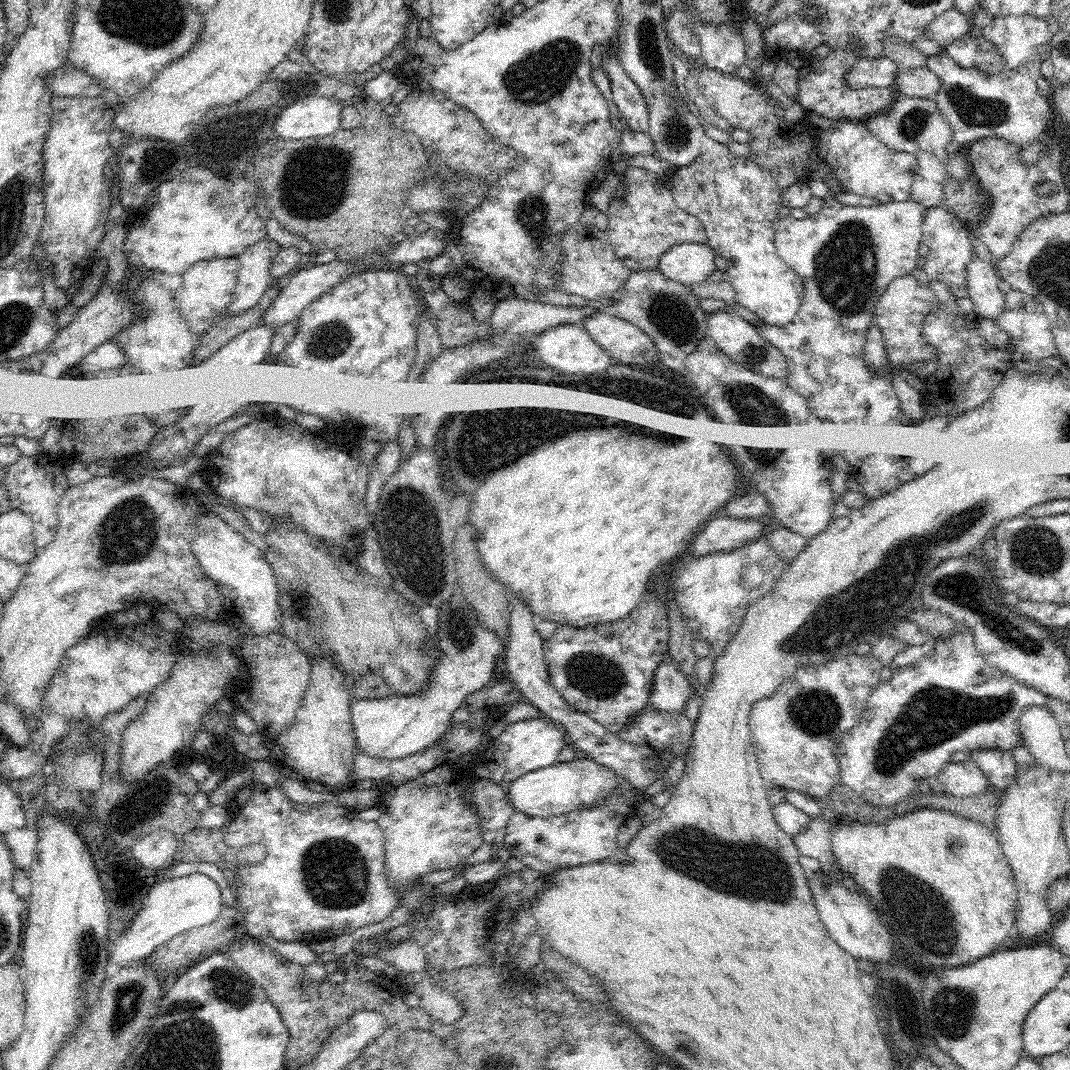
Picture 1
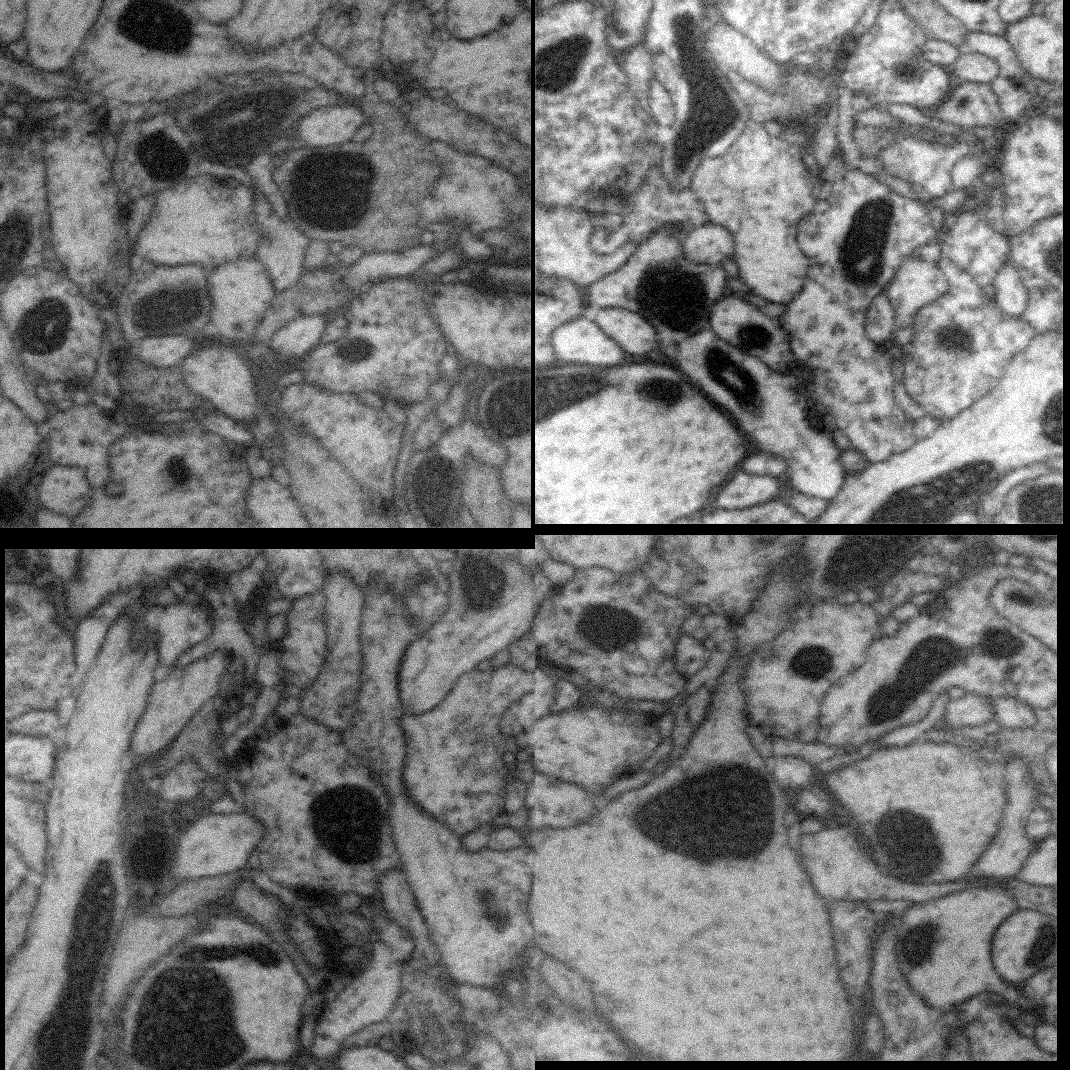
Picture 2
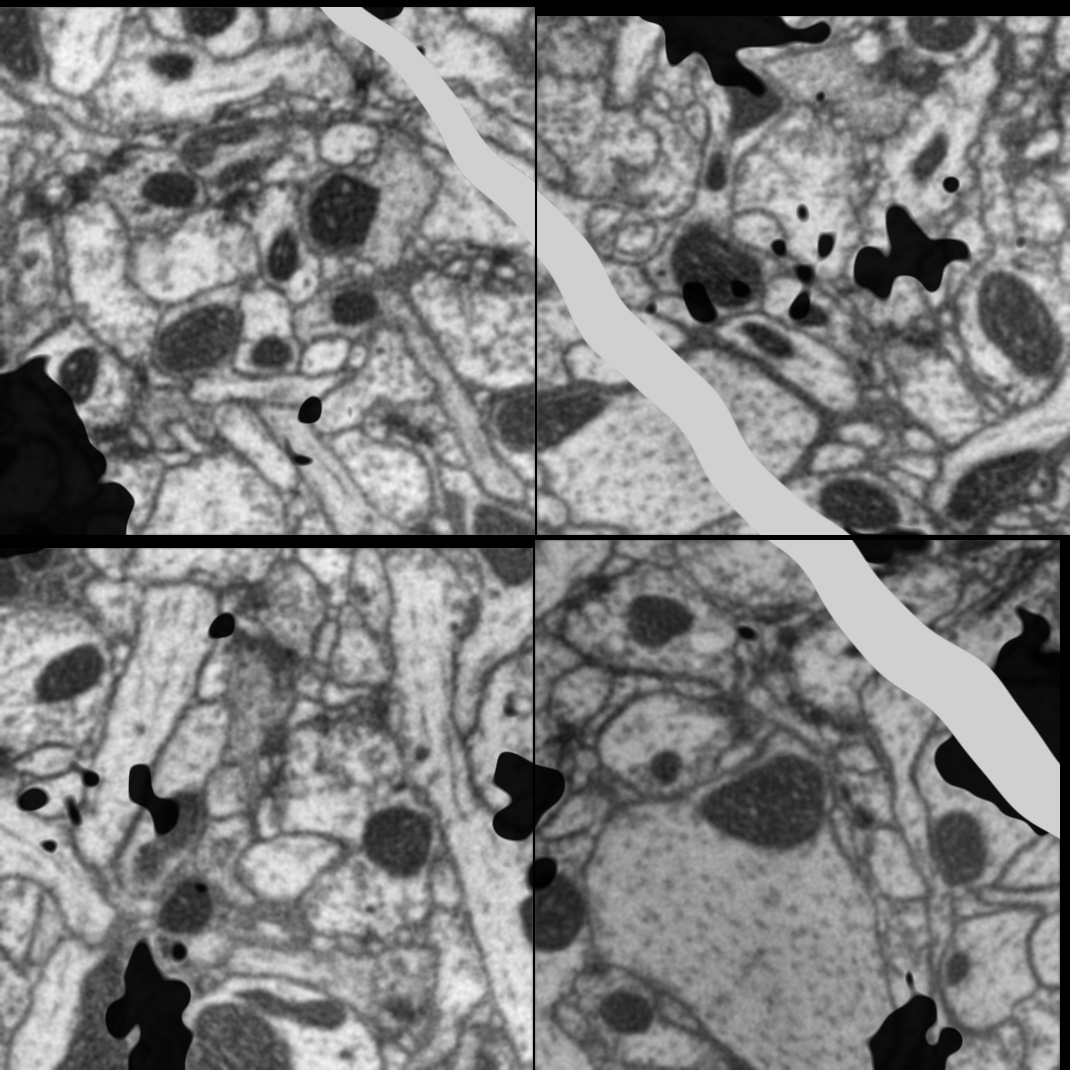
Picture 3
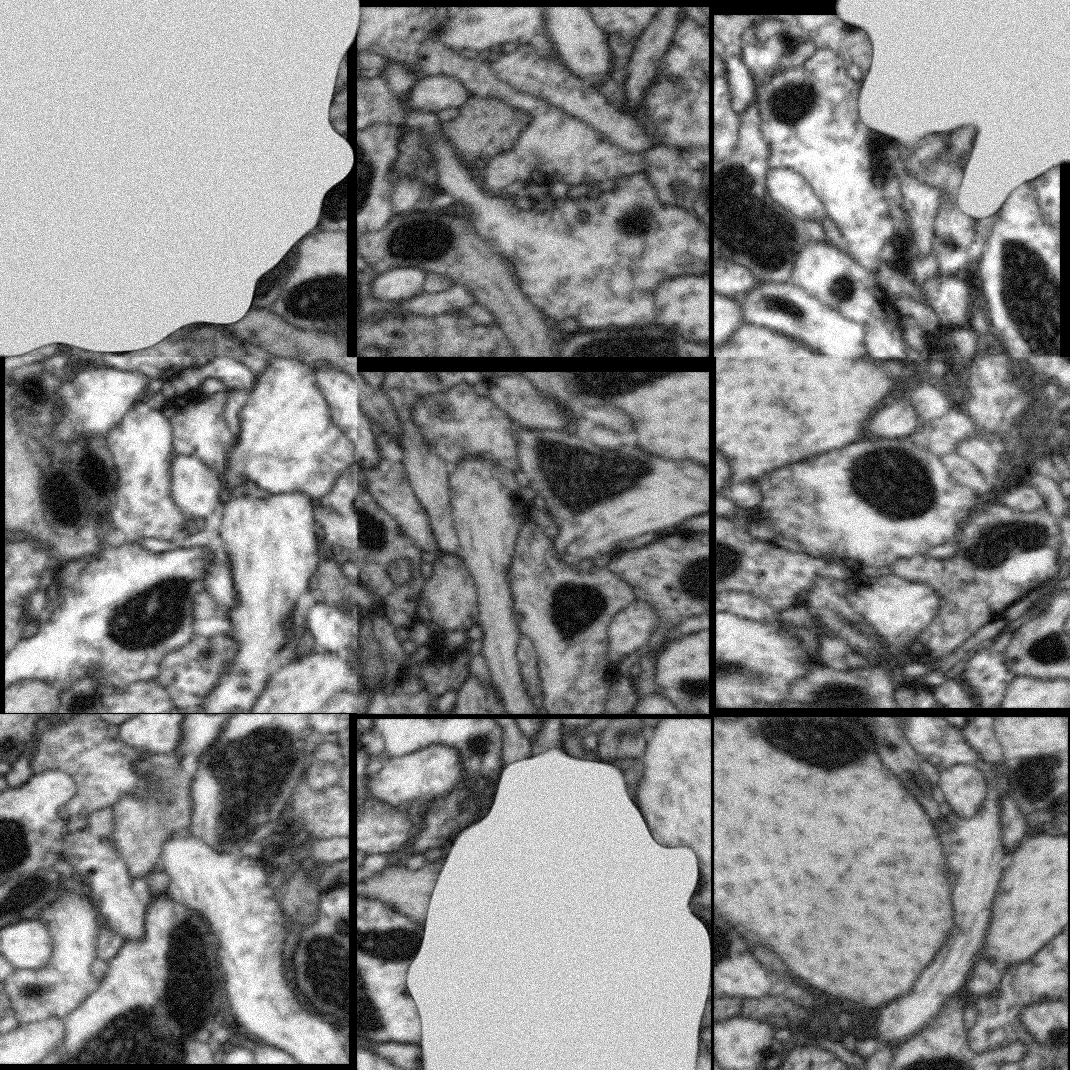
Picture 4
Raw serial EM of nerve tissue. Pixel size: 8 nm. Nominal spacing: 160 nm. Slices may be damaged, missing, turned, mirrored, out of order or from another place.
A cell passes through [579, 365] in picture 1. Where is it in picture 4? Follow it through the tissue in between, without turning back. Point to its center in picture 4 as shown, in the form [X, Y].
[700, 310]

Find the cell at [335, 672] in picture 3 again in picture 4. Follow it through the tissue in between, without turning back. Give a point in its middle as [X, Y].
[452, 596]

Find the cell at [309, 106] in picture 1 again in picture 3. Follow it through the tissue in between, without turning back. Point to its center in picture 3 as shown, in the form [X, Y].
[341, 144]

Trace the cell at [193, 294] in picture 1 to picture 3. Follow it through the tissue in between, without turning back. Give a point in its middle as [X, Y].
[266, 343]

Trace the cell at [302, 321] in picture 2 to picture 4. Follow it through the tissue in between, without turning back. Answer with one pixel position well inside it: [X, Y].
[401, 284]

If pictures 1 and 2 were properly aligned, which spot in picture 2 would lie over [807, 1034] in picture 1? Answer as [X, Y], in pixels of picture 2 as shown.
[768, 991]

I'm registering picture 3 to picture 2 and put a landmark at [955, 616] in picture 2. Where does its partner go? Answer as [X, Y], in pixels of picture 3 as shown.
[1048, 560]

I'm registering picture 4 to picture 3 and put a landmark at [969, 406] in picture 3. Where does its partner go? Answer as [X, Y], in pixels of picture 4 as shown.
[1005, 375]

